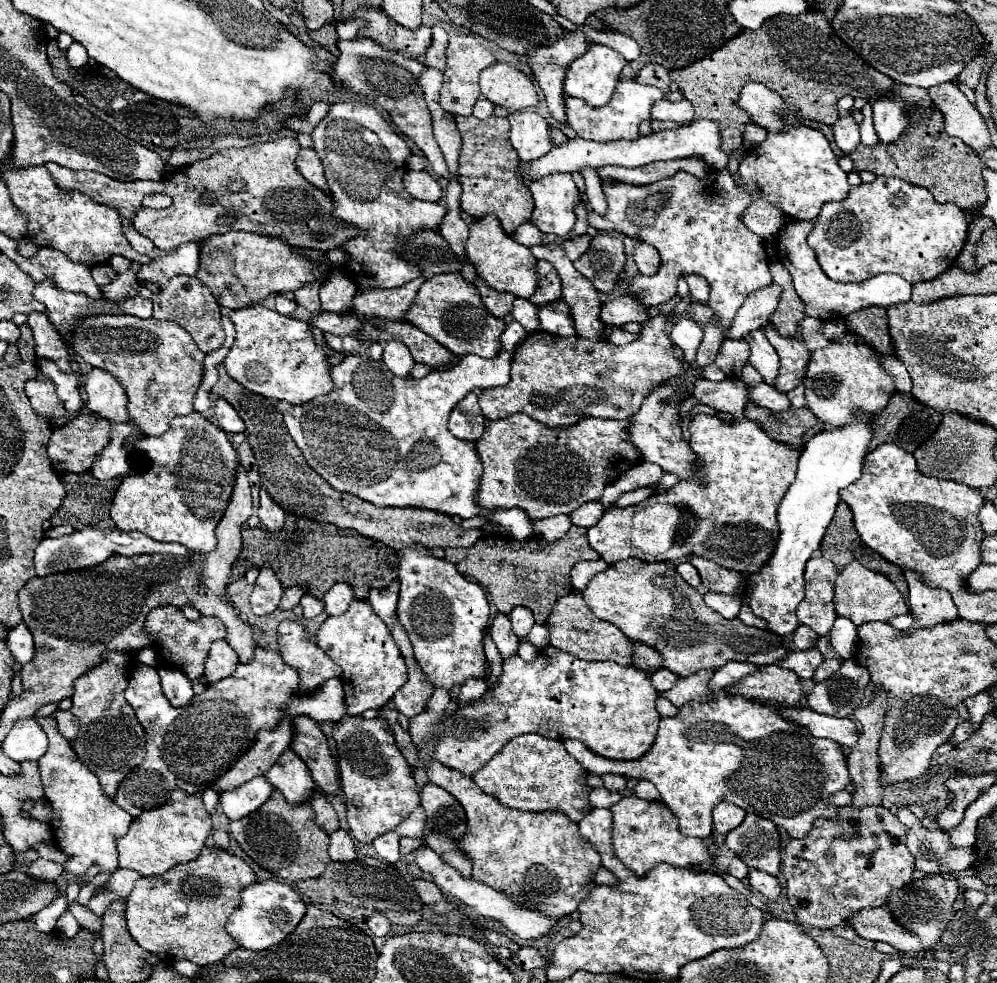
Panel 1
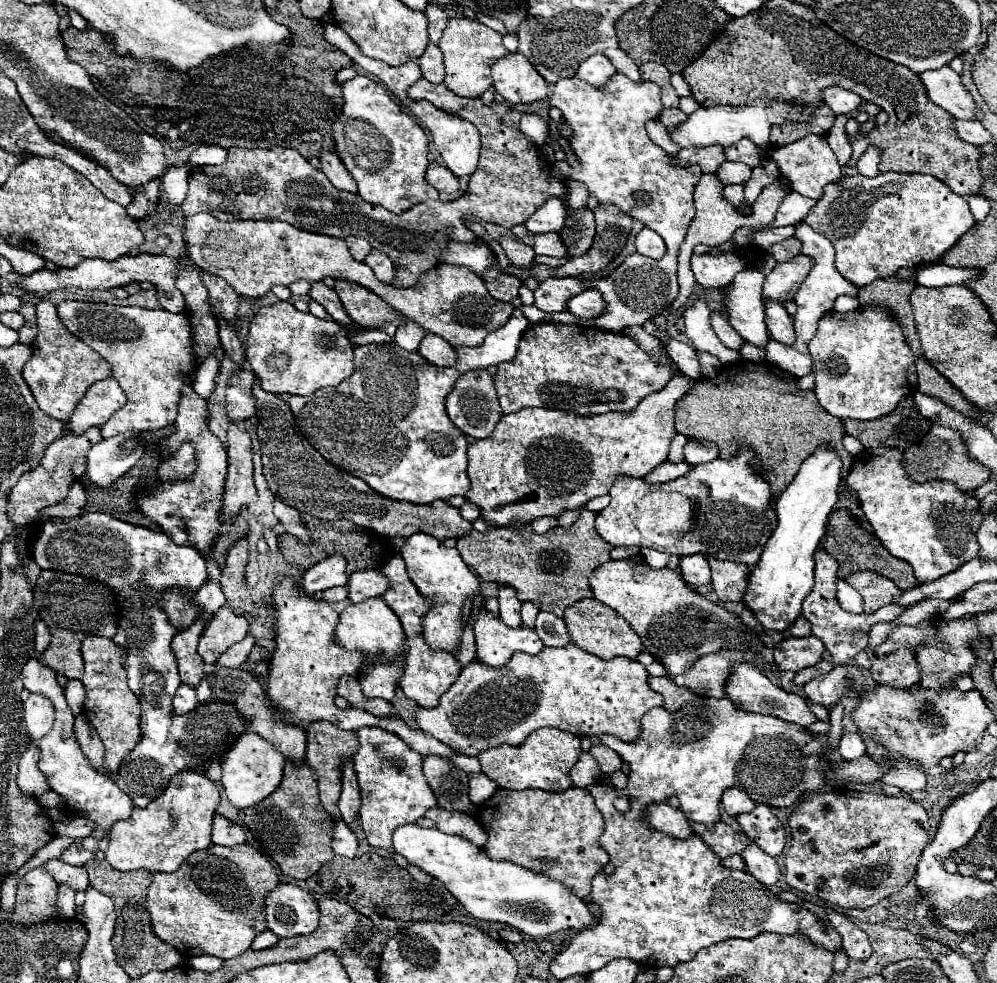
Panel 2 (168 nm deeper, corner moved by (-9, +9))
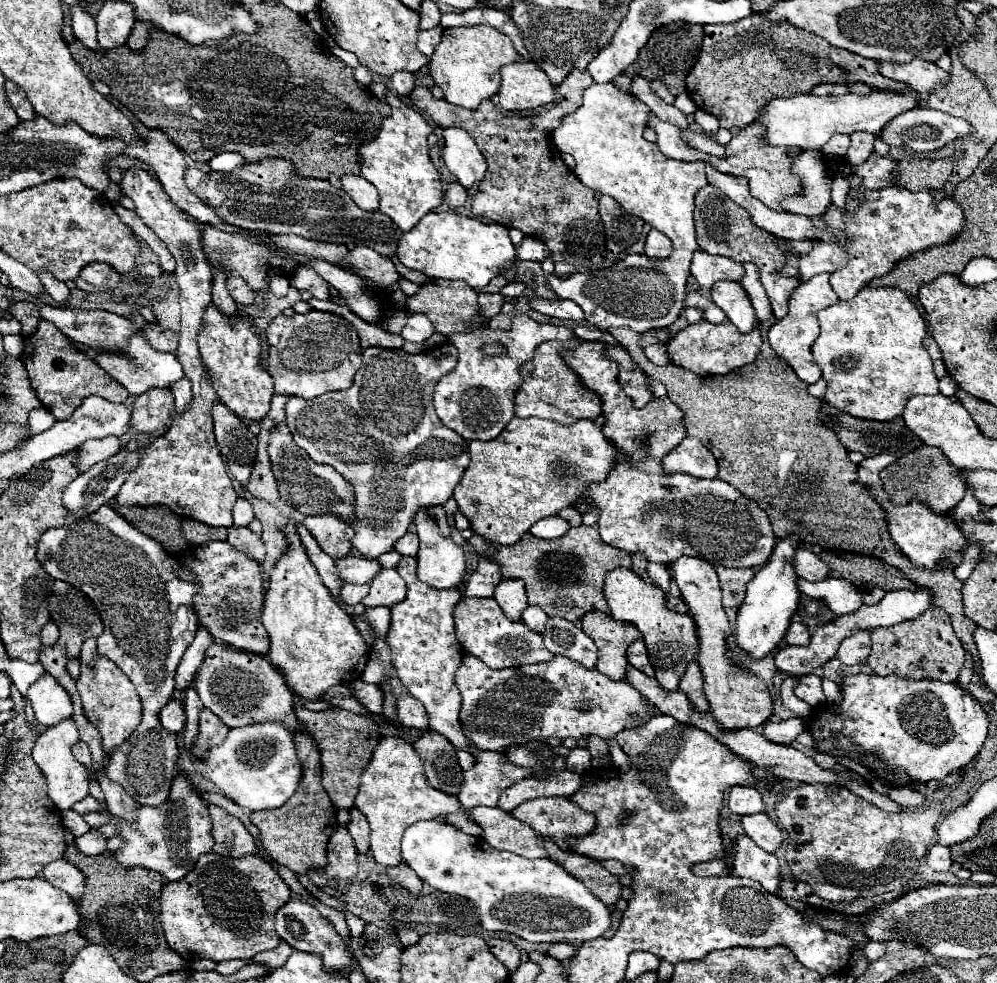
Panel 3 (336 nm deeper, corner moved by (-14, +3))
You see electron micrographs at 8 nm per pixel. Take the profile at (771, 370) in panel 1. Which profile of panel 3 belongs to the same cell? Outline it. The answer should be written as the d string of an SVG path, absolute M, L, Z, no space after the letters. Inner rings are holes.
M722 280L714 284L714 288L710 288L710 298L716 306L720 306L726 312L728 320L740 332L750 332L754 326L758 326L758 318L754 316L750 298L738 282Z

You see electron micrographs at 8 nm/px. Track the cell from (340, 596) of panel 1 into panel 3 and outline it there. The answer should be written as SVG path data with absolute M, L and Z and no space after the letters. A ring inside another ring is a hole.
M382 568L370 582L370 594L362 600L366 608L394 606L406 598L406 582L394 568Z

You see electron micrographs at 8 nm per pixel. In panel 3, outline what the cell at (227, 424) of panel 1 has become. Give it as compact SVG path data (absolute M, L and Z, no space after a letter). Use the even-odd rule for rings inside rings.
M210 304L204 312L202 330L198 332L198 348L210 382L214 382L214 390L220 396L220 402L240 418L260 422L270 410L274 382L262 366L262 340L256 324L244 314L228 318L218 312L214 304Z

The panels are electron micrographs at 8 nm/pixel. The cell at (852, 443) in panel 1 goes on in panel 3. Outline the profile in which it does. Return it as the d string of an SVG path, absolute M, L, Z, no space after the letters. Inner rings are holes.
M794 534L780 540L772 552L768 564L764 564L764 568L760 572L756 572L754 580L748 582L746 598L736 614L734 640L736 640L736 646L744 652L744 656L750 660L760 660L778 646L778 642L784 638L784 634L790 626L792 616L798 610L798 602L800 602L802 594L796 586L796 572L790 564L790 558L798 546L800 546L798 536L794 536Z

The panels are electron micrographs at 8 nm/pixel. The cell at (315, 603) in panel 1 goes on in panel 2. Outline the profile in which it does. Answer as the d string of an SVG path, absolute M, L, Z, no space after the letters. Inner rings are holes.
M343 586L343 588L329 588L329 590L325 590L325 592L321 594L321 598L323 598L325 602L329 602L329 604L341 602L341 600L347 598L347 588L345 588L345 586Z

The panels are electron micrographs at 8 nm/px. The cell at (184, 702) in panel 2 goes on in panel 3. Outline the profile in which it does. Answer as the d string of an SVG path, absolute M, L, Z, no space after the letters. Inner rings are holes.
M170 700L162 710L160 710L160 724L164 726L164 730L180 734L184 730L186 724L186 712L182 708L182 704L178 700Z

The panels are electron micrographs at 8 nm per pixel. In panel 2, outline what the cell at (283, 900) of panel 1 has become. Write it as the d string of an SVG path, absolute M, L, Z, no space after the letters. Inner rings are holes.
M281 882L265 896L267 928L279 938L311 934L319 924L317 902L309 890Z

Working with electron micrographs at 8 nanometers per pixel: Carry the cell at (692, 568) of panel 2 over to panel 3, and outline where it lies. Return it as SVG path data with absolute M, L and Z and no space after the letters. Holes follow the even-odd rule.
M680 556L674 562L670 562L670 572L674 582L680 588L682 600L688 606L688 614L694 618L694 624L696 624L696 632L700 640L696 662L700 664L702 678L704 678L704 694L710 704L710 714L718 722L718 728L734 732L734 730L756 728L764 724L772 714L770 692L760 678L748 672L742 672L728 658L728 648L724 638L730 628L730 622L722 608L722 590L720 590L720 582L714 566L702 558Z

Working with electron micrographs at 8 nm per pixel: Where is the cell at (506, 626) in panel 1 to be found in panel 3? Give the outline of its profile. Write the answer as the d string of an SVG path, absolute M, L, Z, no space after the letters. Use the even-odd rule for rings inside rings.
M502 580L494 592L494 598L510 620L520 620L524 608L528 606L526 588L522 580Z

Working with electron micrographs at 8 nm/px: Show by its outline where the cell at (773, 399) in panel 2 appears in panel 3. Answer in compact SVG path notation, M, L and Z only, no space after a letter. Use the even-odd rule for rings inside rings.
M612 328L610 334L630 352L632 360L636 360L638 366L648 376L660 380L666 386L668 398L686 412L684 426L686 426L688 436L696 436L714 454L718 462L718 478L732 484L746 498L756 500L756 504L768 514L776 538L782 540L784 536L796 534L800 544L818 544L824 550L834 550L834 552L842 550L842 552L852 552L852 554L874 556L902 570L904 576L912 580L916 586L930 588L930 592L934 592L934 604L946 610L946 614L952 620L952 628L956 636L966 644L974 660L974 668L976 672L980 672L978 652L972 638L976 624L970 622L962 612L962 590L960 590L962 582L954 578L952 568L926 572L924 568L910 564L910 560L902 556L902 550L894 544L890 536L884 510L880 508L880 504L874 504L874 500L866 494L862 482L858 480L856 464L848 460L848 452L840 444L836 434L820 424L818 414L820 414L822 400L808 394L808 384L798 380L794 370L790 370L790 366L782 358L778 358L770 342L762 342L758 360L754 364L744 366L738 372L730 372L724 376L696 376L674 364L668 364L664 368L652 364L646 358L644 350L640 348L640 342L638 342L640 334L636 334L630 328Z

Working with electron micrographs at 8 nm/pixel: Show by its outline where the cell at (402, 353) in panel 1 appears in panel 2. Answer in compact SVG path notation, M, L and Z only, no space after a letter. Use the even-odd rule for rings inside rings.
M407 322L403 326L397 328L393 340L397 346L401 346L407 352L417 352L419 350L419 342L423 340L425 330L421 326L417 326L415 322Z

